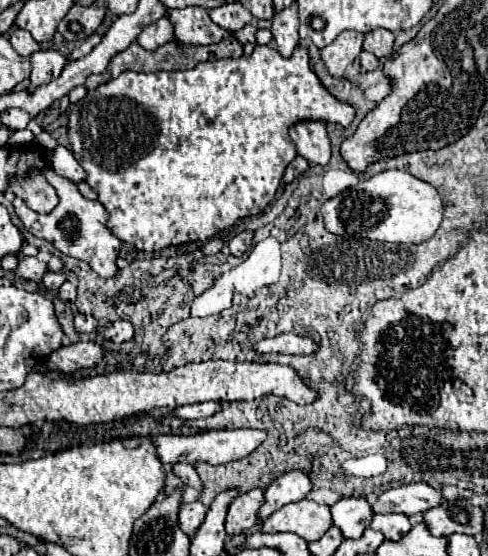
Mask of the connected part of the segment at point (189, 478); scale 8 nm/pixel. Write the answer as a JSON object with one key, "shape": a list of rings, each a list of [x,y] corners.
{"shape":[[[177,462],[177,464],[171,466],[171,470],[185,482],[185,486],[193,486],[195,490],[201,488],[201,480],[199,480],[199,476],[197,476],[197,472],[195,472],[195,468],[191,464]]]}

